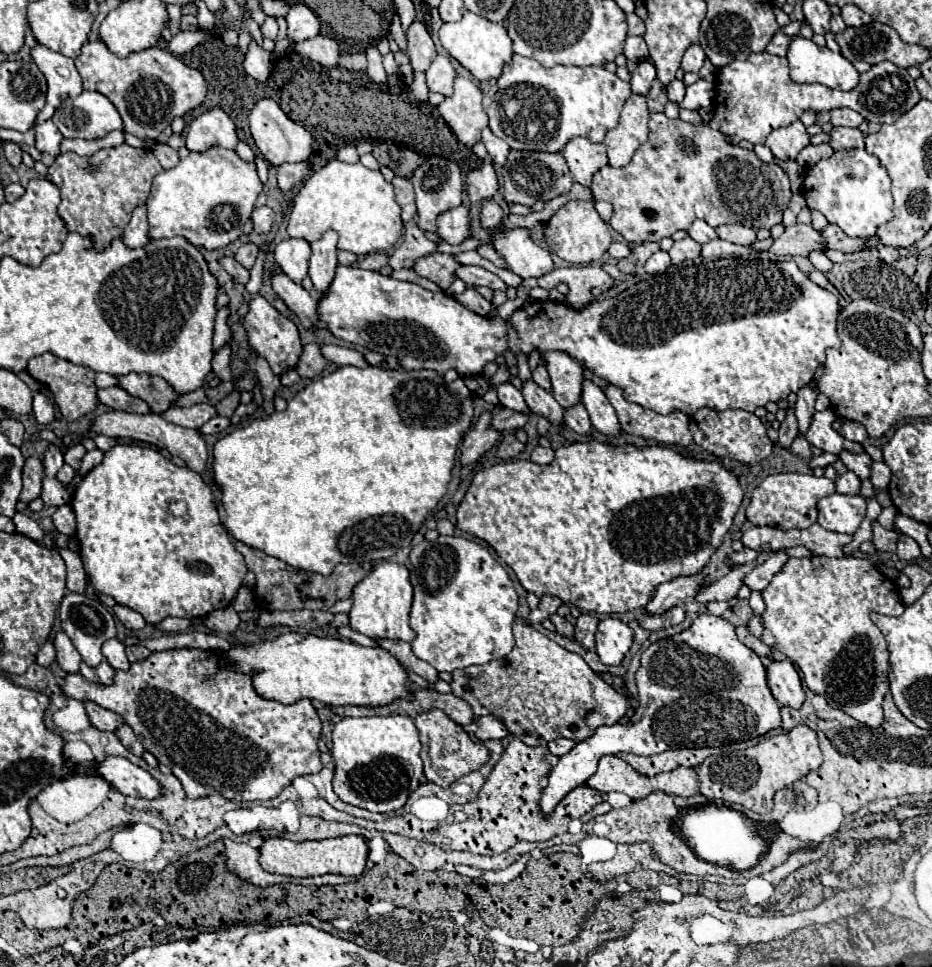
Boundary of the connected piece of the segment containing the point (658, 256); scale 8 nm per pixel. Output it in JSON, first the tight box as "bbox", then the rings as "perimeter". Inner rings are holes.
{"bbox":[644,251,670,275],"perimeter":[[[656,251],[656,253],[646,261],[644,271],[656,275],[656,273],[664,273],[668,267],[670,267],[670,257],[668,257],[668,253],[666,253],[666,251]]]}

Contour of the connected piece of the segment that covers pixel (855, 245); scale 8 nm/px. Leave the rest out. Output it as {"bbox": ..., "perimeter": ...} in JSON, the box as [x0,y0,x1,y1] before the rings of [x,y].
{"bbox":[822,223,872,253],"perimeter":[[[828,223],[828,227],[822,231],[822,237],[824,237],[828,249],[836,249],[836,251],[842,251],[842,253],[858,253],[858,251],[872,249],[872,247],[866,245],[868,239],[864,239],[864,237],[848,237],[834,223]]]}

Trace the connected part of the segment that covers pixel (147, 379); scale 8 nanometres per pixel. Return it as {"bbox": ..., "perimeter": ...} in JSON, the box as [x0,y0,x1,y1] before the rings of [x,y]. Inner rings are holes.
{"bbox":[116,373,182,413],"perimeter":[[[128,373],[128,375],[118,375],[116,379],[118,379],[118,387],[124,389],[128,395],[146,401],[152,413],[168,411],[170,407],[174,407],[174,401],[182,397],[162,377],[152,377],[144,373]]]}

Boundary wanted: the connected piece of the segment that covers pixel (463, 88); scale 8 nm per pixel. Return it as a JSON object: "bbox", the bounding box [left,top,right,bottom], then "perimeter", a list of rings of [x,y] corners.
{"bbox":[438,77,488,147],"perimeter":[[[456,77],[454,93],[438,105],[438,111],[458,141],[462,141],[466,147],[480,141],[480,131],[488,123],[488,115],[482,109],[482,91],[474,81]]]}

